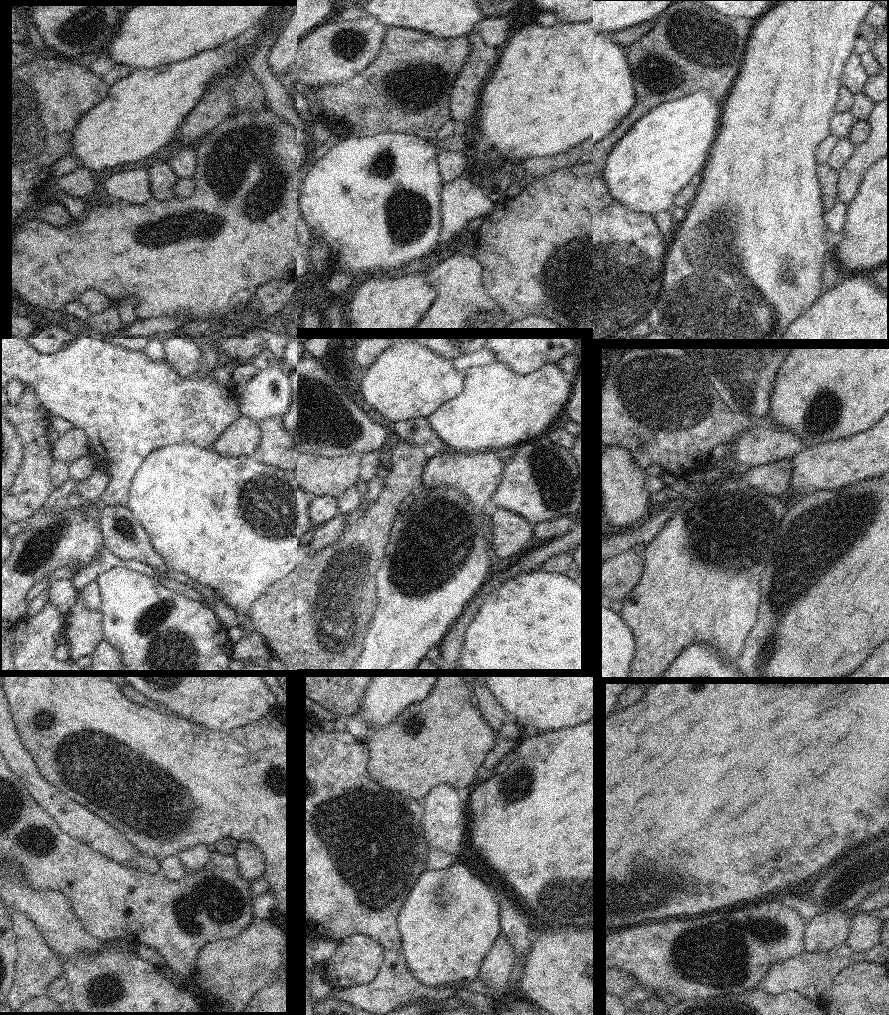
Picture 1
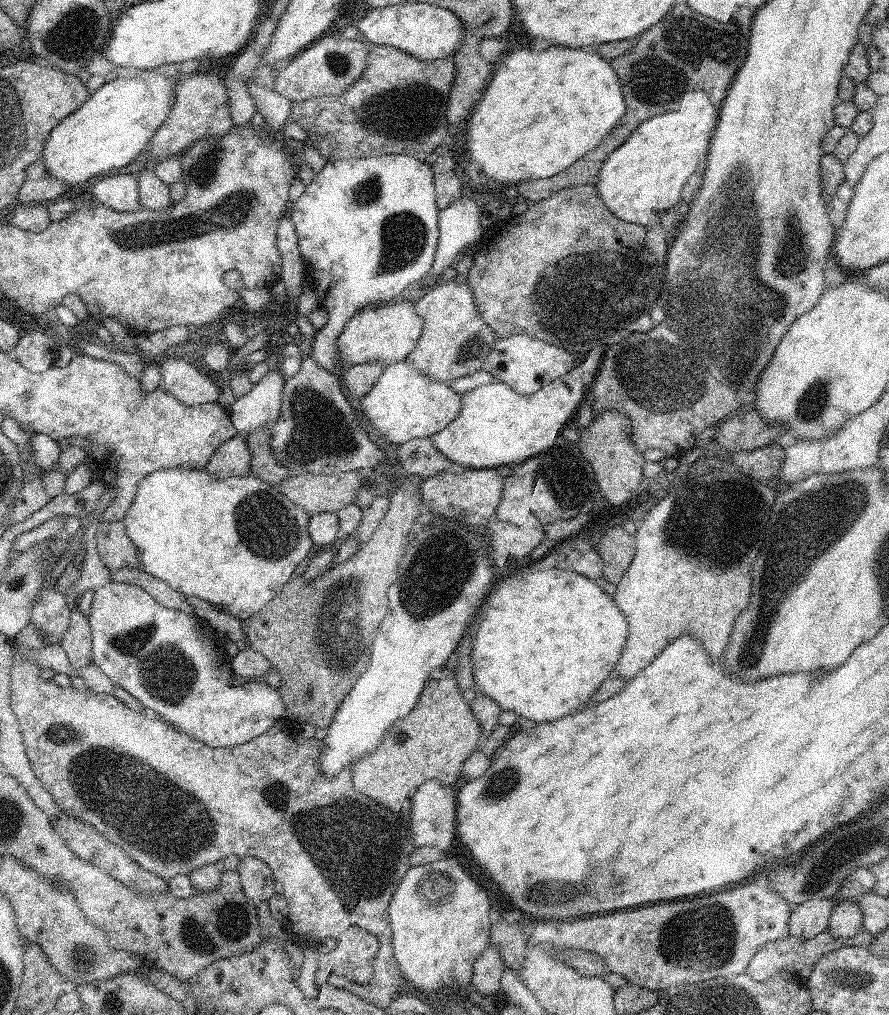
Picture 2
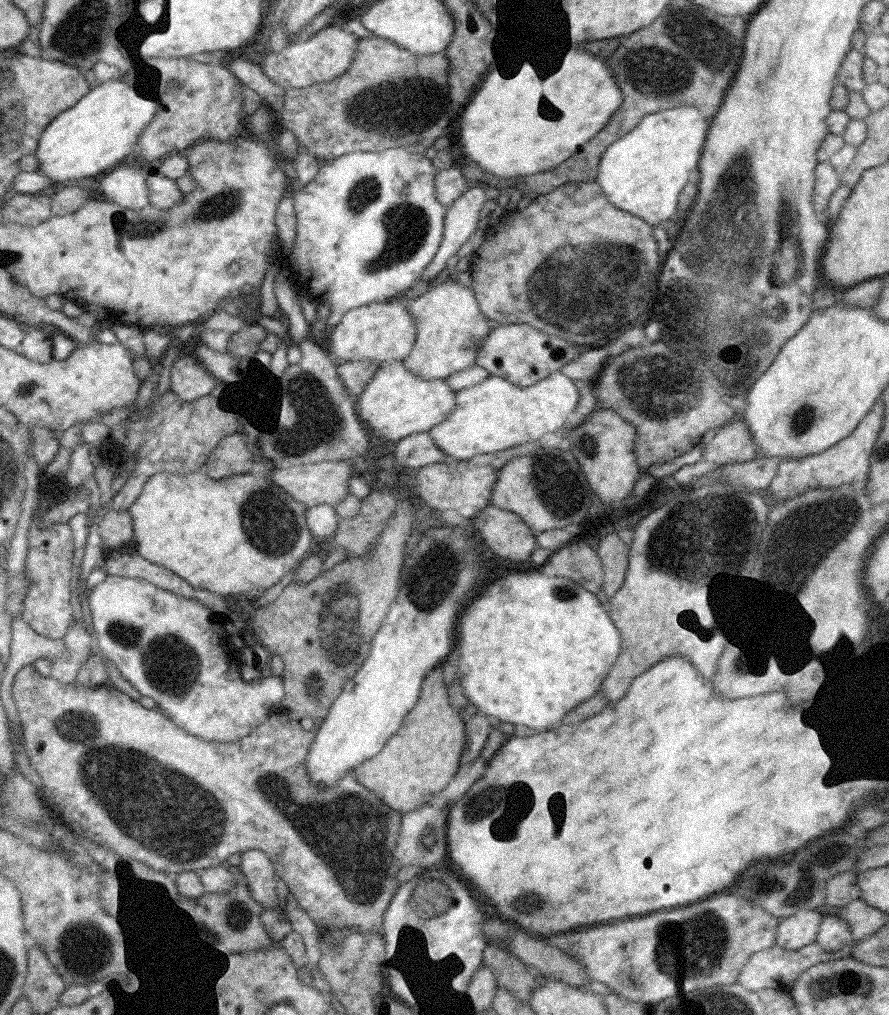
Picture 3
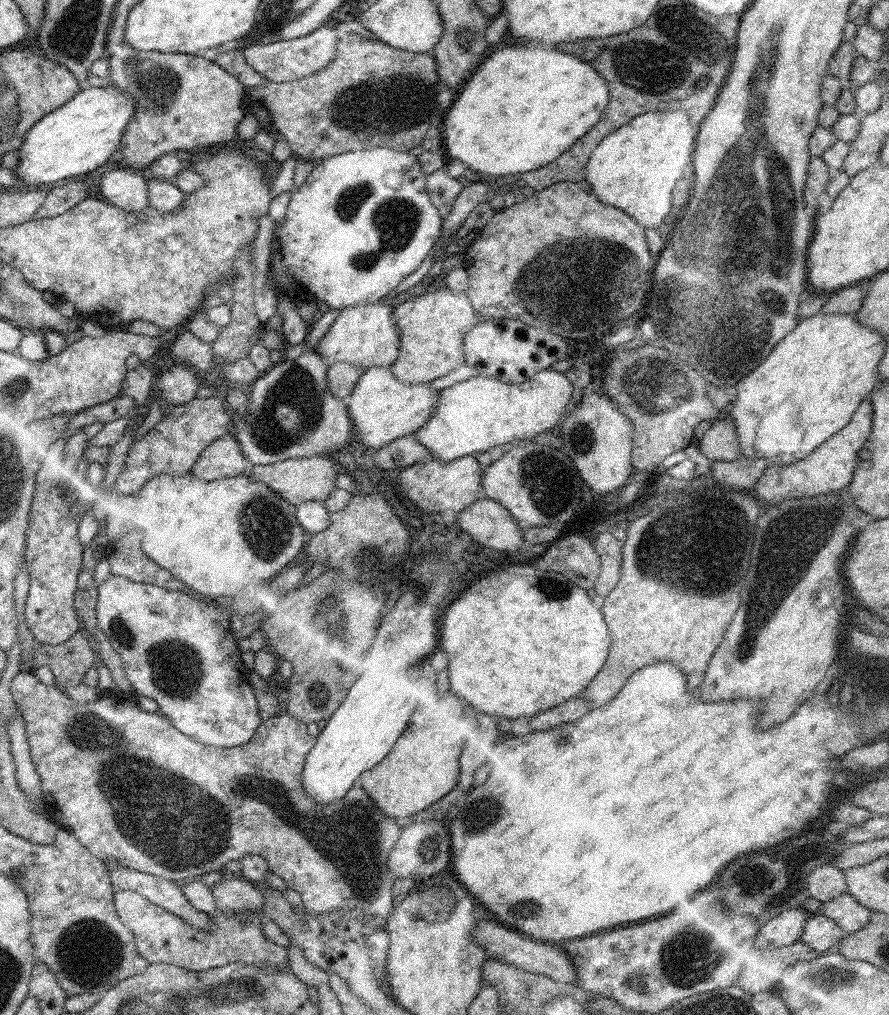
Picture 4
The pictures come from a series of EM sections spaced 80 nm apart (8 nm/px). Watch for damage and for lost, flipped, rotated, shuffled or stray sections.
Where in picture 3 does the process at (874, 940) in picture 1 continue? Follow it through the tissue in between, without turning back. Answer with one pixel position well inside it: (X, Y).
(834, 934)

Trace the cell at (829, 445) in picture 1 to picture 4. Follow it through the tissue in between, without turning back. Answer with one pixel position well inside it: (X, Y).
(830, 469)

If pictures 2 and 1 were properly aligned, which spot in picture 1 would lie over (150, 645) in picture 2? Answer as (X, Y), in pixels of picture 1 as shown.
(155, 629)

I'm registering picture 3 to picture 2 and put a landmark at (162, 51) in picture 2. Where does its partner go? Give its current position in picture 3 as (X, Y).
(166, 42)

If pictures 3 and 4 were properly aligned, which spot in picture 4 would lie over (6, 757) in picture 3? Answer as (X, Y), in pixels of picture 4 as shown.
(11, 761)

